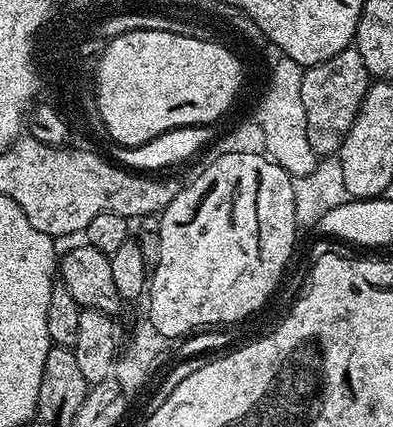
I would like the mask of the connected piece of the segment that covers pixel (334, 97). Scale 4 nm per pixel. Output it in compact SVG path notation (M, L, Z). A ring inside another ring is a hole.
M354 47L333 55L333 59L325 59L325 63L310 66L304 72L301 103L305 107L309 147L313 147L316 155L338 154L349 127L353 127L353 119L357 119L357 111L365 99L368 84L365 62Z

